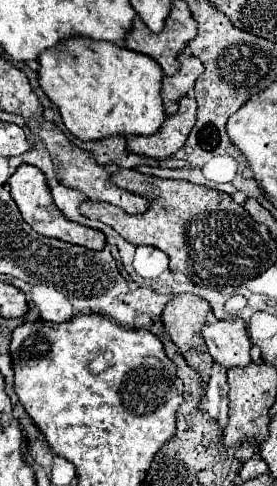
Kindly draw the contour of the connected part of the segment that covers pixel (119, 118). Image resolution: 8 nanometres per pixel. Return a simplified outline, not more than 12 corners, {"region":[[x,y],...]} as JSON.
{"region":[[70,37],[38,57],[66,129],[96,141],[166,119],[148,55]]}

